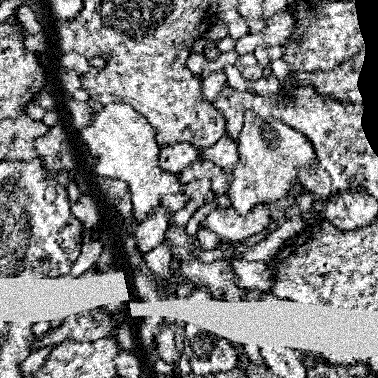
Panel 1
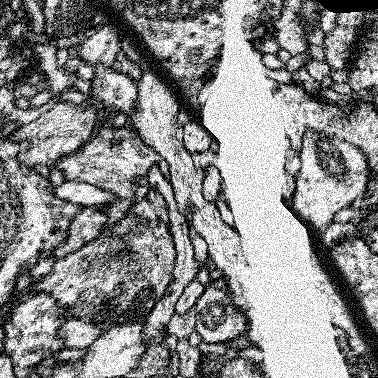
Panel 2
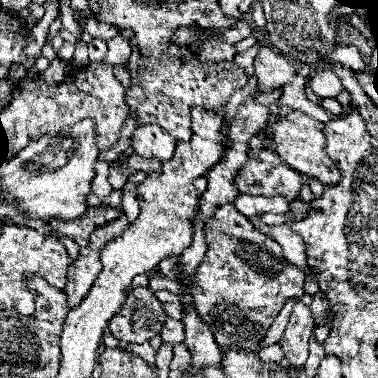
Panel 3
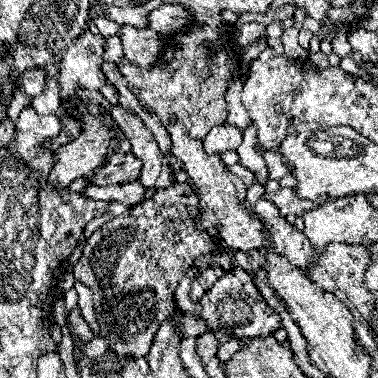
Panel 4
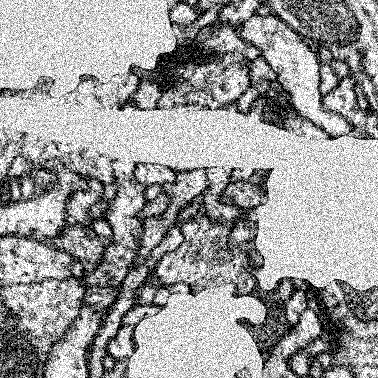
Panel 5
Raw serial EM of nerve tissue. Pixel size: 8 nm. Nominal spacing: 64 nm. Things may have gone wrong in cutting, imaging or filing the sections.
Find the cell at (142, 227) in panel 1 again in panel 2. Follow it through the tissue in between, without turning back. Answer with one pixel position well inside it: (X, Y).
(119, 158)

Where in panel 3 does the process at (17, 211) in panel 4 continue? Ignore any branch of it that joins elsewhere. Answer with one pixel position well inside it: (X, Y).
(357, 242)

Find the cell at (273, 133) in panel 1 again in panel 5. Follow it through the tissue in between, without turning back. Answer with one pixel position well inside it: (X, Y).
(29, 198)

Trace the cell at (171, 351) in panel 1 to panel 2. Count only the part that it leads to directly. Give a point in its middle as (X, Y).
(192, 293)

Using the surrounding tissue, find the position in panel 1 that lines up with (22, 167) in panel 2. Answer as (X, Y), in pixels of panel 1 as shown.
(49, 181)

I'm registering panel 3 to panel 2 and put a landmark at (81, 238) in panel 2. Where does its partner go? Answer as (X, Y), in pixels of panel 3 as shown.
(293, 259)

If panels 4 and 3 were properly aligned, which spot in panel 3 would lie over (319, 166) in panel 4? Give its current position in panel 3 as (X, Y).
(52, 185)

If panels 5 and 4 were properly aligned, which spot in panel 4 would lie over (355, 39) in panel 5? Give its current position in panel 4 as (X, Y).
(17, 45)

